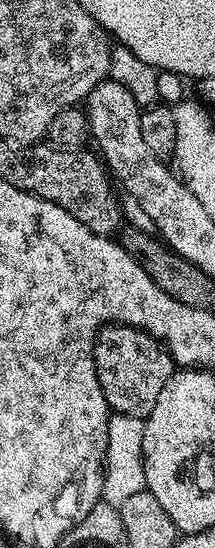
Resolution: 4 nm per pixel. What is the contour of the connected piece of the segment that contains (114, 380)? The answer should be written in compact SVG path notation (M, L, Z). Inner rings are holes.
M110 324L97 333L97 343L93 349L95 368L99 376L99 388L103 388L103 396L107 400L113 414L135 416L144 419L155 408L155 400L159 400L159 392L163 392L163 384L173 375L175 363L169 351L157 339L151 337L146 330L134 326Z

